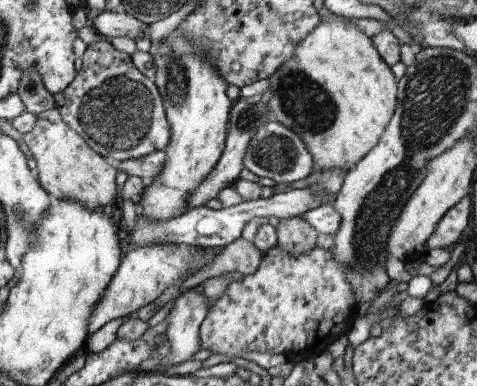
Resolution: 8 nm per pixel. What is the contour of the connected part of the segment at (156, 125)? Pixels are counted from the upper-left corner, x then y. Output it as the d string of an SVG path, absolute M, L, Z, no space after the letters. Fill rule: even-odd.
M102 43L87 45L81 56L83 64L76 77L62 91L55 93L55 107L58 108L62 119L84 139L86 145L98 155L104 156L112 162L138 159L149 153L163 151L170 139L170 126L165 114L164 104L155 81L146 77L134 65L131 56L112 48L112 63L108 67L98 67L96 63L96 47Z

